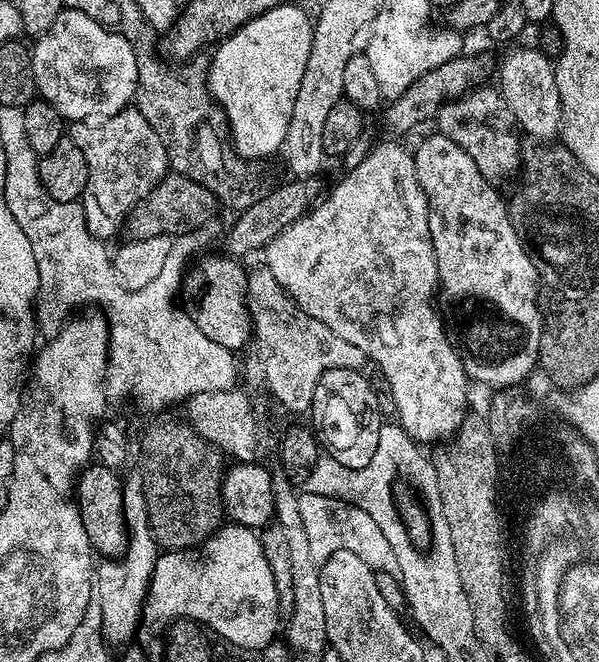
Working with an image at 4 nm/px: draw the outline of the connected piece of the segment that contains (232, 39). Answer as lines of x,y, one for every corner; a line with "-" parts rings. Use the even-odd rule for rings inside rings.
285,2
277,8
271,8
269,12
263,12
261,16
256,16
250,22
246,22
237,32
231,36
225,36
215,45
216,53
212,56
212,65
208,68
208,88
212,91
212,96
224,107
224,116
228,119
228,128
232,131
232,140
236,143
235,151
239,155
249,160
264,160
281,151
284,147
286,130
290,122
290,114
294,110
294,98
298,94
298,86
302,82
302,74
306,74
306,58
310,58
310,46
312,45
312,25
314,23
311,15
307,16
296,4

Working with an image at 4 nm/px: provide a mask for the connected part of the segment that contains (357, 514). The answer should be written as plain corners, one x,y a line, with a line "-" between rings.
308,492
301,493
299,497
299,509
305,524
306,538
309,539
310,554
316,564
324,564
339,550
349,550
375,573
399,573
400,567
394,548
368,512
364,512
357,504
339,498

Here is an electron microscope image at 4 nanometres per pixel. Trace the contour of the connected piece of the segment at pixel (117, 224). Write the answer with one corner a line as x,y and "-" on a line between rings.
135,106
99,122
75,121
70,128
70,139
82,150
88,167
88,184
82,203
90,234
97,240
111,241
111,236
119,228
121,231
130,213
169,175
166,146
156,139
154,126
142,118

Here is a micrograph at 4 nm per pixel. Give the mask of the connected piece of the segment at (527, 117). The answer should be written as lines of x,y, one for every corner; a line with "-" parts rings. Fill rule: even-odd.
516,48
504,61
499,61
499,74
498,91
510,114
514,114
517,129
525,137
544,140
540,142
555,141
552,139
560,136
560,95
553,61
536,48

